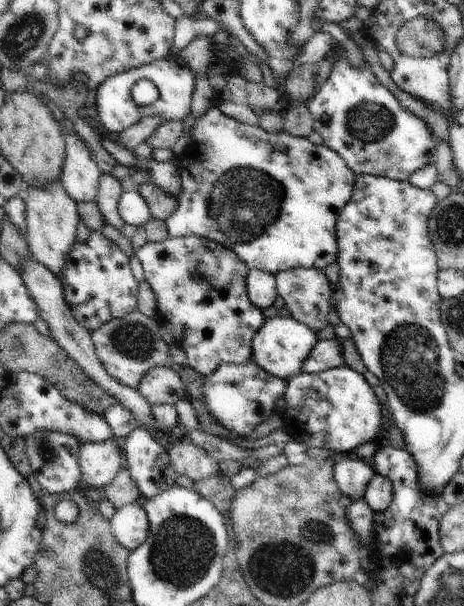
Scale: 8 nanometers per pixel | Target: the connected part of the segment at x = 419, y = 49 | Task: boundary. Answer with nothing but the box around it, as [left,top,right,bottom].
[396,16,447,57]

